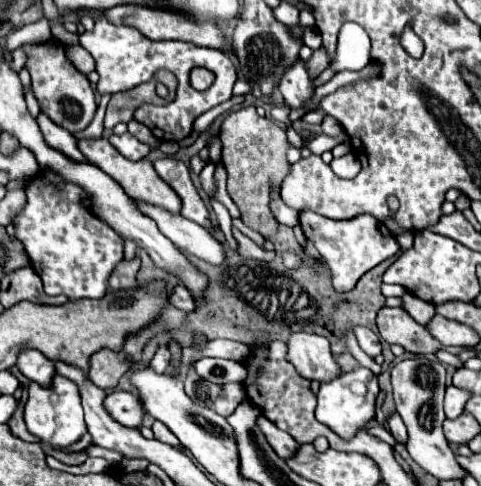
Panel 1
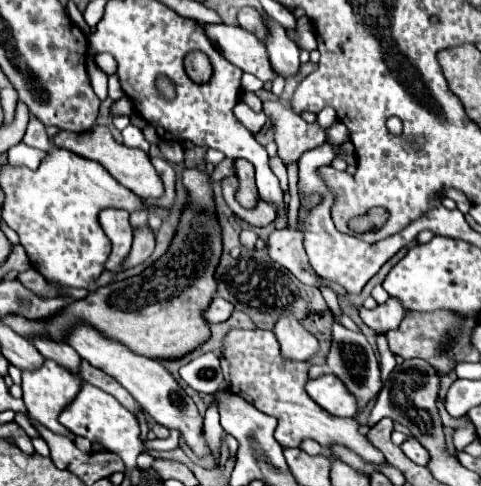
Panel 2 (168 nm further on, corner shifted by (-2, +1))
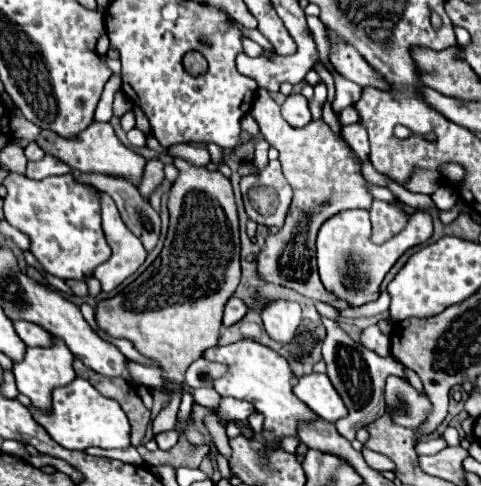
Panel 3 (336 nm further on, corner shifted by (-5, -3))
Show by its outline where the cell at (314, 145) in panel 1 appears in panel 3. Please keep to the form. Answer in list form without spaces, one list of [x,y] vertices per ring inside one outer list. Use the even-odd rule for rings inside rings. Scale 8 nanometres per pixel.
[[[347,210],[329,218],[317,236],[317,264],[323,286],[333,292],[339,300],[349,302],[349,306],[363,306],[373,302],[381,294],[381,282],[385,274],[393,268],[403,252],[419,246],[431,238],[431,216],[425,212],[413,212],[407,226],[383,244],[371,242],[371,220],[367,210]]]

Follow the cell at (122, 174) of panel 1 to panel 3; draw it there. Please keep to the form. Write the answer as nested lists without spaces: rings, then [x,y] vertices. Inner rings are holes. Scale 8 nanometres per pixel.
[[[93,122],[83,132],[79,132],[75,138],[61,138],[59,134],[55,134],[51,130],[43,130],[35,138],[35,142],[39,144],[39,148],[45,154],[51,154],[51,156],[63,160],[73,170],[79,170],[79,172],[99,172],[99,174],[109,174],[109,176],[123,176],[123,178],[131,180],[133,184],[139,184],[143,168],[145,168],[145,162],[147,162],[143,156],[139,156],[137,152],[127,148],[115,136],[111,124],[101,124],[101,122]]]

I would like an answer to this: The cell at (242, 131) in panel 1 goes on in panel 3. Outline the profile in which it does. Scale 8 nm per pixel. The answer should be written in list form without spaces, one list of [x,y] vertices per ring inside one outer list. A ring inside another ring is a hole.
[[[259,138],[257,144],[255,144],[255,156],[253,156],[253,160],[257,164],[257,172],[261,172],[269,162],[267,160],[267,150],[269,150],[269,144],[265,142],[265,138]]]

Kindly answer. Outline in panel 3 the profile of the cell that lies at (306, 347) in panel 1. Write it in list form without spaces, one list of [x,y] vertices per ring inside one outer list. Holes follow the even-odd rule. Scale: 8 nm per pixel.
[[[273,300],[265,304],[265,308],[261,310],[261,318],[263,318],[263,326],[267,334],[287,344],[297,334],[297,328],[301,322],[301,308],[297,302]]]

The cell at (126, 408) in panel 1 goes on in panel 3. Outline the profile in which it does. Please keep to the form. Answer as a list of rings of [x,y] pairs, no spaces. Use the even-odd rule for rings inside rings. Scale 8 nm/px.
[[[75,378],[67,386],[59,386],[53,390],[53,404],[51,412],[39,410],[35,406],[29,406],[31,416],[37,424],[41,424],[47,434],[61,446],[69,450],[87,450],[91,446],[99,448],[127,448],[129,442],[129,420],[123,408],[105,396],[101,396],[87,380]]]

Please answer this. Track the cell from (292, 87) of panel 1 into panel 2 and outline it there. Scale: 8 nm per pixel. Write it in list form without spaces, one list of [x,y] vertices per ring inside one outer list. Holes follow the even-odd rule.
[[[266,18],[268,22],[268,40],[266,48],[270,54],[272,68],[276,70],[276,76],[280,78],[292,78],[298,74],[300,62],[300,49],[296,46],[287,34],[284,34],[284,28],[274,22],[272,18]]]

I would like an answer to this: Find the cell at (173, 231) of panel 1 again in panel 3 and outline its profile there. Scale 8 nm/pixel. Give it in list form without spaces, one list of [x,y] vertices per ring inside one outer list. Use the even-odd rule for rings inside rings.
[[[13,174],[5,178],[7,198],[5,198],[5,220],[25,232],[31,238],[31,252],[41,262],[45,272],[63,278],[63,280],[87,280],[93,276],[95,266],[105,262],[111,254],[105,236],[101,232],[101,206],[99,206],[99,191],[90,185],[79,184],[73,180],[73,174],[65,176],[49,176],[45,180],[29,180],[27,176]]]

